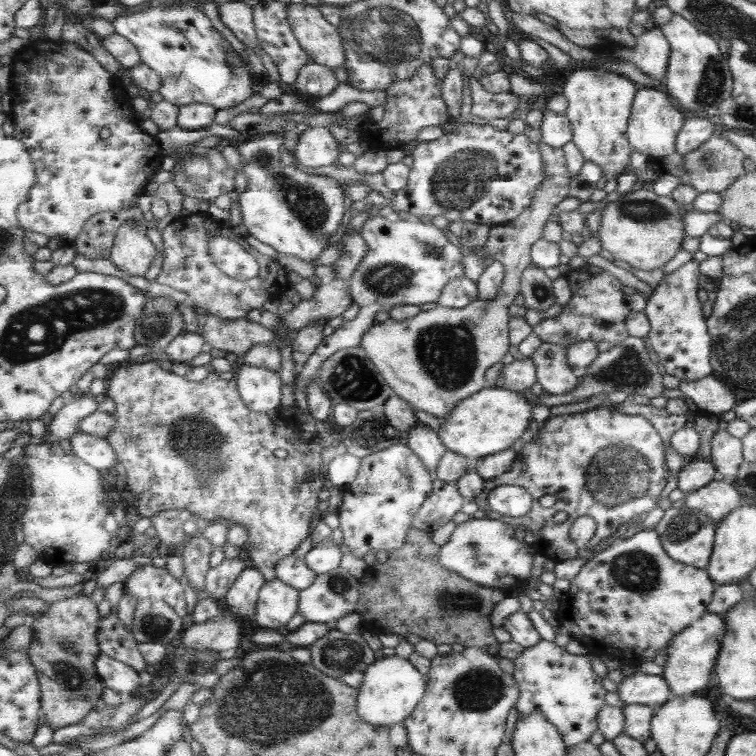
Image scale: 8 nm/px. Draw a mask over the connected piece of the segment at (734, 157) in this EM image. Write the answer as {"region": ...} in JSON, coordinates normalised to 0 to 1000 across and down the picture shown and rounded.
{"region":[[[937,180],[935,185],[931,185],[919,198],[902,204],[903,206],[903,225],[906,229],[899,234],[901,241],[898,243],[913,246],[925,254],[950,254],[959,251],[979,230],[985,229],[983,226],[983,210],[984,204],[978,201],[978,197],[972,196],[960,183],[950,180]]]}

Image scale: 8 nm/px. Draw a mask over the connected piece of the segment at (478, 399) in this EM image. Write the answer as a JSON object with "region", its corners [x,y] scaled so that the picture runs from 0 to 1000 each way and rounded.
{"region":[[[647,512],[611,529],[589,556],[583,556],[578,573],[594,597],[606,598],[630,610],[679,593],[679,587],[700,566],[702,553],[705,533],[692,524],[692,519]]]}

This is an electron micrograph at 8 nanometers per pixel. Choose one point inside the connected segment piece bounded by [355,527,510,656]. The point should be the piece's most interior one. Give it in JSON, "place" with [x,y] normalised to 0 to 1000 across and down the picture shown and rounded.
{"place":[544,783]}

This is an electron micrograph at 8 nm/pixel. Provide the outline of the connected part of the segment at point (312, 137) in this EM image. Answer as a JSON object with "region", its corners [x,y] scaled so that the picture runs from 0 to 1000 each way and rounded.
{"region":[[[409,168],[397,179],[390,209],[398,221],[438,220],[448,210],[448,192],[435,168]]]}

